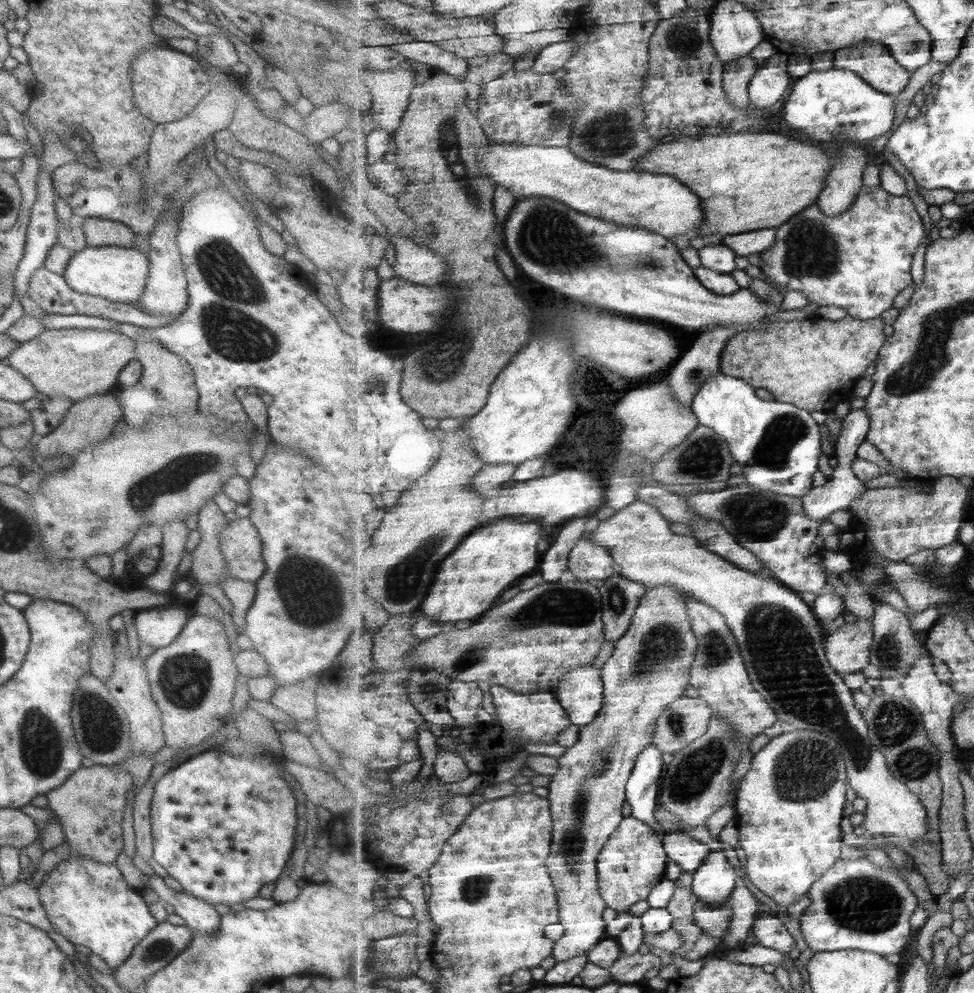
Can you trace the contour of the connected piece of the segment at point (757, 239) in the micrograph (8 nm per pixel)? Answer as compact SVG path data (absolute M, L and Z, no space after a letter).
M765 228L744 234L725 235L722 243L733 248L738 256L756 253L762 255L765 250L775 245L777 234L777 229Z

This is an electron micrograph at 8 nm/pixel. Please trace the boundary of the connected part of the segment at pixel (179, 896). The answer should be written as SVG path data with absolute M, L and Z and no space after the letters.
M159 875L147 878L145 889L155 892L160 900L174 906L175 913L184 919L185 925L198 933L213 933L218 930L221 915L213 904L188 896L184 892L171 890Z

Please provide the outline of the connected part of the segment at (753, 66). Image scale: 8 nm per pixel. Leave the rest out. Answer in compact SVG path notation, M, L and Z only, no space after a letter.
M754 56L728 61L725 68L725 89L733 103L741 109L752 105L750 85L758 72L759 66Z

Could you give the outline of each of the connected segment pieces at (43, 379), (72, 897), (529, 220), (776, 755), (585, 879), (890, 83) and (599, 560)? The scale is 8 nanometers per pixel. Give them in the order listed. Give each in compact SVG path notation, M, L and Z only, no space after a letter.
M86 328L45 329L40 336L23 342L5 361L24 375L37 392L49 397L62 395L74 402L119 388L119 374L136 358L137 348L133 338L118 331Z
M68 857L49 870L38 886L40 900L51 927L65 936L72 944L82 944L98 954L110 967L110 972L130 956L132 949L158 923L143 898L143 891L128 885L114 863L96 862L90 857Z
M534 197L530 199L522 199L514 208L511 217L506 225L506 249L516 259L517 264L524 270L526 275L534 280L544 284L544 286L550 286L550 288L556 288L560 290L562 294L568 294L568 296L574 296L576 300L582 300L582 302L590 302L590 304L598 304L606 310L612 310L614 314L630 314L630 316L638 316L638 318L658 318L662 322L672 322L672 324L678 324L678 326L688 326L688 328L698 328L698 330L709 331L714 326L720 327L738 327L741 332L747 330L758 330L771 323L766 321L766 316L770 316L771 313L782 310L781 307L776 307L773 303L767 302L760 298L759 294L756 294L749 288L744 288L738 291L732 296L722 296L714 293L709 288L706 288L702 281L698 279L695 269L689 266L689 263L682 254L680 249L671 239L666 235L658 234L653 230L648 230L642 227L633 227L628 225L622 225L620 223L608 222L606 219L600 220L600 218L590 218L589 214L584 214L582 211L574 210L574 208L568 206L564 202L560 202L554 199L546 199L544 197Z
M792 729L773 738L743 778L737 794L736 820L740 844L747 853L745 868L757 888L779 906L790 908L804 899L815 882L843 858L842 818L846 814L848 786L851 778L842 746L828 734L810 729Z
M675 586L650 588L634 617L632 629L616 645L615 654L604 666L606 692L601 713L592 724L582 727L580 743L560 758L560 772L553 776L553 783L549 785L555 829L553 853L548 865L560 897L561 924L565 927L564 936L555 942L553 952L558 963L586 954L610 938L606 931L607 921L604 920L604 910L609 906L602 897L599 856L626 818L624 806L628 801L629 782L640 755L650 749L654 742L659 718L673 702L686 697L686 692L692 686L692 667L697 662L700 639L693 629L688 597L688 594Z
M862 41L836 52L835 67L853 70L876 90L894 97L906 90L912 73L893 55L889 46L876 41Z
M586 532L572 551L570 570L578 582L590 580L607 580L613 574L620 572L621 566L616 564L615 558L605 546L598 546Z

